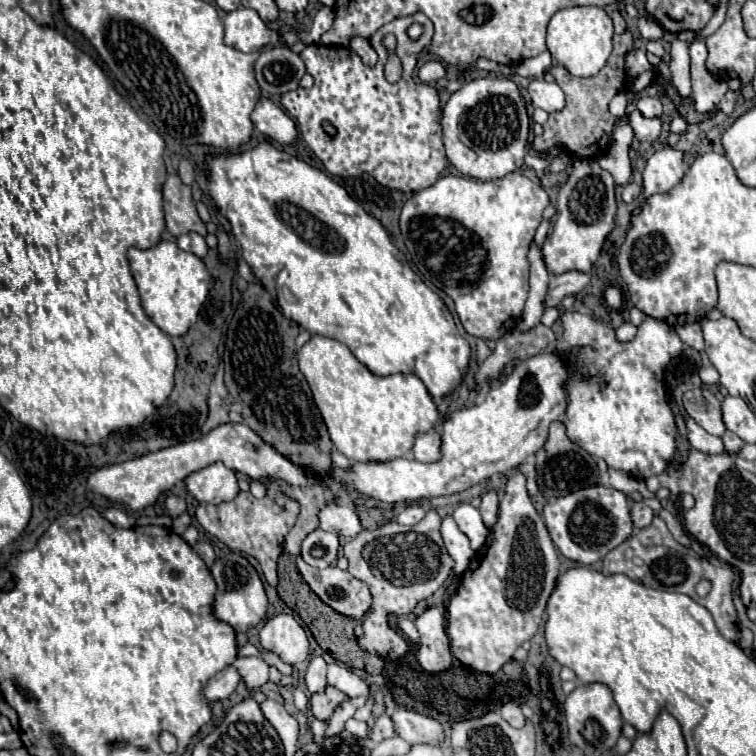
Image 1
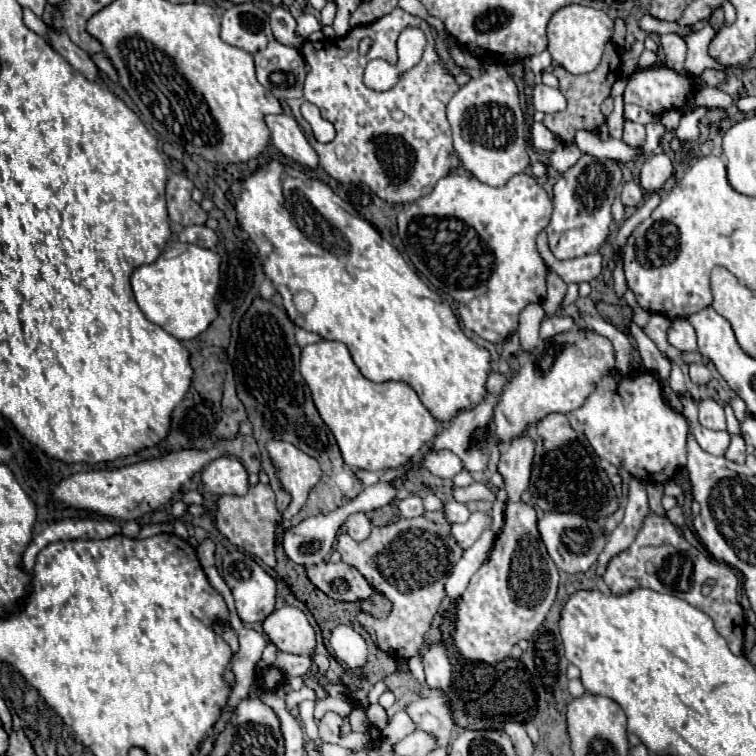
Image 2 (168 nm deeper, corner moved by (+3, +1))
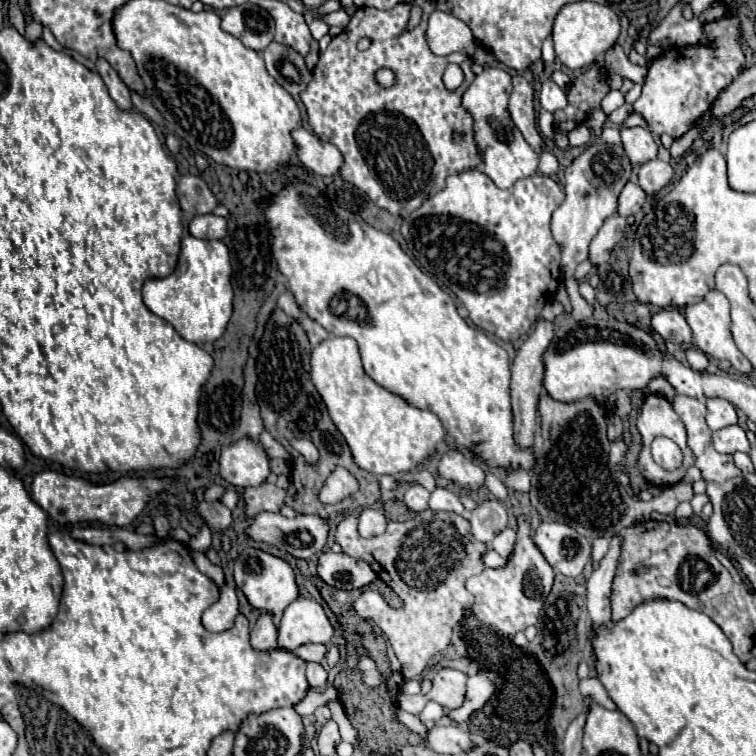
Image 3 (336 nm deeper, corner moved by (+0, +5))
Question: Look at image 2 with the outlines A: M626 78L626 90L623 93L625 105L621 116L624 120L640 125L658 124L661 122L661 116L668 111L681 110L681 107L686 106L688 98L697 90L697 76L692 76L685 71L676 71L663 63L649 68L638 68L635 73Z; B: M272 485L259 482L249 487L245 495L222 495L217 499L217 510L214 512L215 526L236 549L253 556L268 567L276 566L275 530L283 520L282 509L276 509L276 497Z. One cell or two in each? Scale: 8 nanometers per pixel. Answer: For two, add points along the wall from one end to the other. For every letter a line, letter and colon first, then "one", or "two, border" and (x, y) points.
A: two, border (625, 104), (637, 104), (660, 118)
B: one

